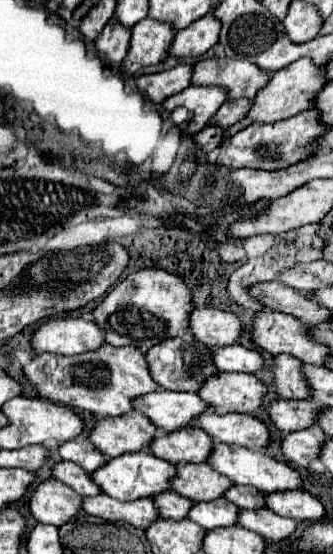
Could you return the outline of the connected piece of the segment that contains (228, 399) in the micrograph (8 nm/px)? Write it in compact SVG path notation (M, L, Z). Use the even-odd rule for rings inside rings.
M217 373L201 383L201 387L197 389L197 395L207 405L211 405L215 409L215 413L219 413L219 415L229 413L229 411L253 413L261 403L261 397L265 395L265 383L259 381L255 375L247 375L247 373Z

